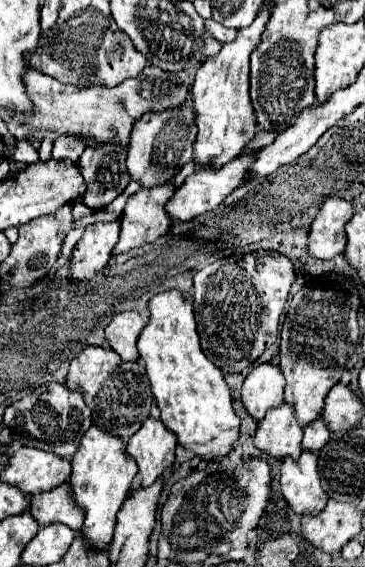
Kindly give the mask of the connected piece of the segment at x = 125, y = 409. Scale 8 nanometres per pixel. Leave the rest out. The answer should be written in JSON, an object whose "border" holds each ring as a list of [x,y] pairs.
{"border":[[[98,345],[86,347],[70,363],[66,387],[84,395],[86,405],[92,409],[94,425],[122,437],[124,441],[140,429],[144,419],[150,415],[150,407],[154,401],[150,391],[150,379],[142,361],[122,361],[112,349],[104,349]]]}

